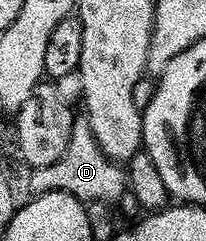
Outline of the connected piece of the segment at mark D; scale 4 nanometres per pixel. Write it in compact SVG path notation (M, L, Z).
M84 119L74 120L71 127L71 143L67 143L66 151L55 163L30 168L28 172L30 194L33 195L63 191L75 195L86 203L90 201L117 203L127 192L126 170L102 151L88 121Z

